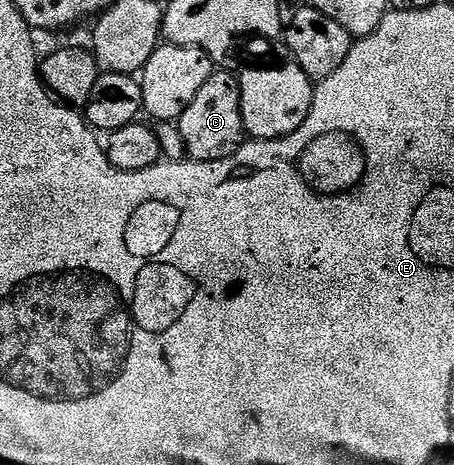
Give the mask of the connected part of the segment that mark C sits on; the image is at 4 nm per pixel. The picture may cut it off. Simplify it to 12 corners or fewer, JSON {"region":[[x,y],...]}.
{"region":[[215,71],[179,115],[186,157],[215,161],[247,136],[240,83]]}

